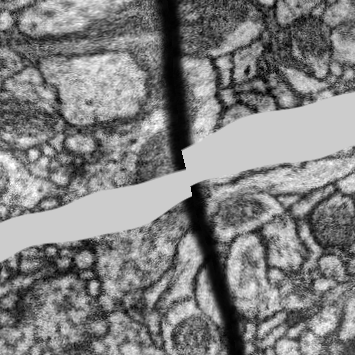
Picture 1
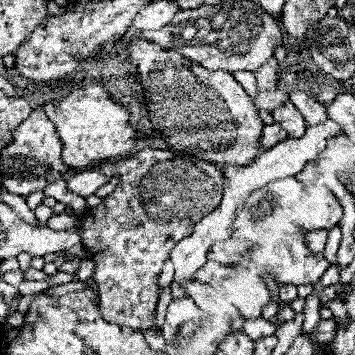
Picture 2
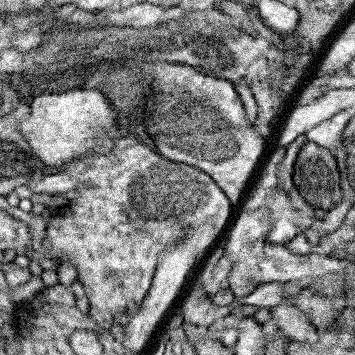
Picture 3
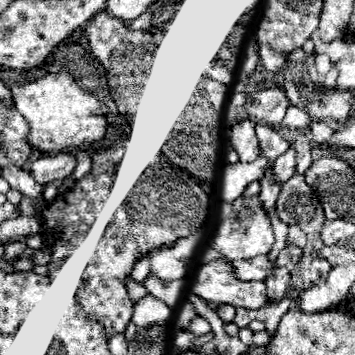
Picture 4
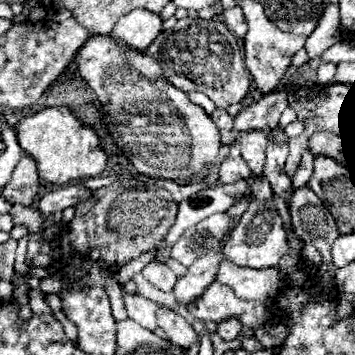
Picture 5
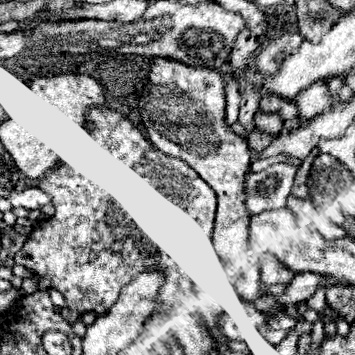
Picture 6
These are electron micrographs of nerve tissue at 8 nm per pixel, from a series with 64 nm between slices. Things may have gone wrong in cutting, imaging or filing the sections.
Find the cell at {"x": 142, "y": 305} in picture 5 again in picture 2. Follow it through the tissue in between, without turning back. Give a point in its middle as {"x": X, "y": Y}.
{"x": 208, "y": 290}

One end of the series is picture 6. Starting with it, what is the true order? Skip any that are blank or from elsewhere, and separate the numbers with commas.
6, 3, 1, 2, 4, 5

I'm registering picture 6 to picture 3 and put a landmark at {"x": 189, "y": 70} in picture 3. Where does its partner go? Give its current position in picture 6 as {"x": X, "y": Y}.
{"x": 178, "y": 61}

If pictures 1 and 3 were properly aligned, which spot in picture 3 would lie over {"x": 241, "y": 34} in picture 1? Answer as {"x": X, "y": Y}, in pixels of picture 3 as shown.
{"x": 253, "y": 55}

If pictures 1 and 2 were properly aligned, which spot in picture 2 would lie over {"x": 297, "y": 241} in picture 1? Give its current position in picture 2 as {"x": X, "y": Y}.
{"x": 330, "y": 198}

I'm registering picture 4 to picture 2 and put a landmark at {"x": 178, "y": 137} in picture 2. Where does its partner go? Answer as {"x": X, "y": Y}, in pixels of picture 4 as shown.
{"x": 170, "y": 144}

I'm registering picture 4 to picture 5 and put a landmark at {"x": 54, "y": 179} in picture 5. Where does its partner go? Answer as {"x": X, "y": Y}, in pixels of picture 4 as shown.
{"x": 53, "y": 145}

